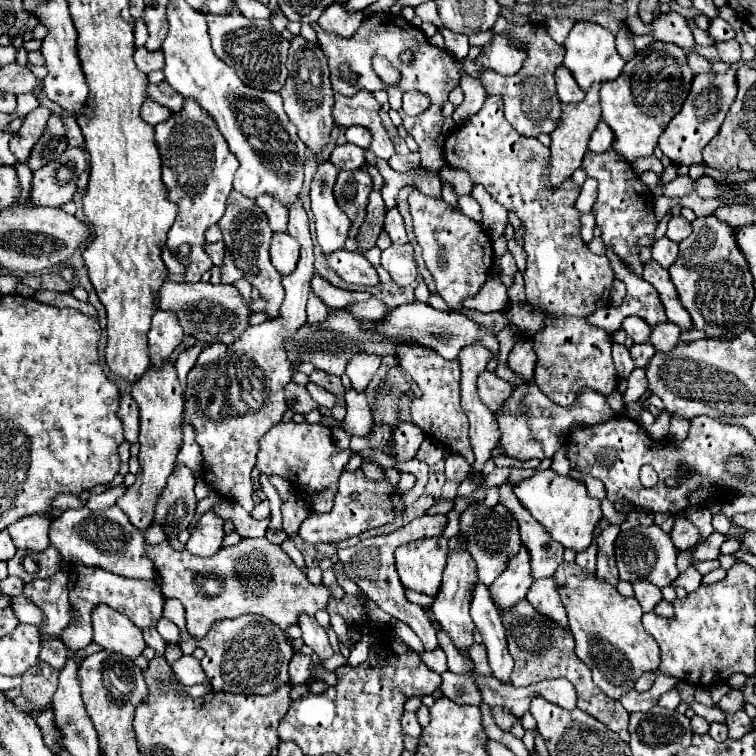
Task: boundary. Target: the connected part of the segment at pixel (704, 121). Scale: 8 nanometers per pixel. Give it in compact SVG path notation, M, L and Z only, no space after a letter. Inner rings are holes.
M728 68L722 74L716 72L704 72L694 76L692 88L688 92L688 100L684 102L684 108L678 112L676 118L666 126L664 134L658 140L660 150L664 156L668 156L672 162L680 162L684 166L700 164L702 162L702 148L718 134L720 124L724 122L730 104L736 100L736 70Z

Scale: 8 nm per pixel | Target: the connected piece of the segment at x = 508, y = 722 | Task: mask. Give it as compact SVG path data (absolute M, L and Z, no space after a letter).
M492 708L494 712L494 720L502 730L508 730L514 724L514 716L506 710L506 708Z

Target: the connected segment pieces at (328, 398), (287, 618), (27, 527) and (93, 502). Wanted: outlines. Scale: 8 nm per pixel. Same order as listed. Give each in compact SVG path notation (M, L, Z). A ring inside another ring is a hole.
M308 382L308 384L306 384L306 390L308 390L308 394L310 394L320 406L326 406L326 408L332 408L332 406L334 406L334 396L332 396L330 392L326 392L320 384Z
M242 538L236 546L220 548L212 558L192 556L188 550L176 552L168 542L162 542L148 546L148 556L156 564L164 598L176 598L184 604L186 628L196 638L204 638L216 622L242 614L266 616L286 632L292 624L298 624L300 614L314 616L330 598L326 586L310 584L292 558L266 538ZM208 580L212 580L210 586L204 586Z
M26 516L24 520L10 524L6 530L16 548L28 548L32 552L42 552L44 548L50 546L48 516Z
M120 484L120 486L114 486L114 488L108 488L106 492L102 494L94 494L88 498L88 508L90 510L106 510L110 506L116 504L116 500L126 492L126 486Z

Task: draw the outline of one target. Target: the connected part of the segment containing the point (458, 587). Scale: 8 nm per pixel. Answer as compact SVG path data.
M458 534L458 538L462 542L462 552L450 552L448 554L448 564L444 568L442 586L436 594L434 604L432 604L432 612L434 612L436 620L440 622L440 626L448 632L448 636L452 636L452 644L456 644L456 648L460 648L460 652L464 652L466 660L470 660L468 648L474 644L474 638L472 638L474 624L472 624L472 618L468 614L468 608L470 608L470 592L472 592L472 586L476 584L478 576L476 576L476 564L472 560L472 556L468 554L466 544L464 544L460 534Z

